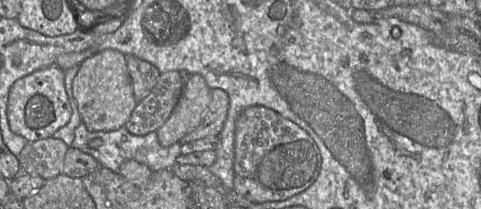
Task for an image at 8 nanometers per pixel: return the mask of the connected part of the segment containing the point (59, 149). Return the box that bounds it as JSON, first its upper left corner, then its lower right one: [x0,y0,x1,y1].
[17,137,68,180]

